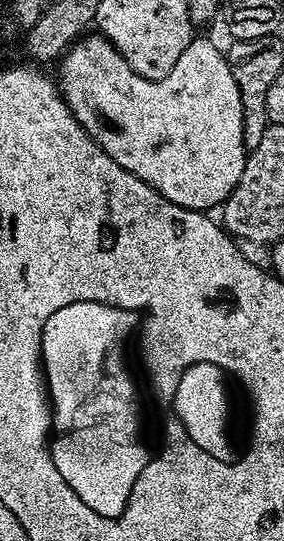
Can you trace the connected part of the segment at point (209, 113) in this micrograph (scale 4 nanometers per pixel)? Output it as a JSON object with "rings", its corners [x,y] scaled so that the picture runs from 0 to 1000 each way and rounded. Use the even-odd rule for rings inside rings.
{"rings":[[[331,68],[268,76],[204,116],[208,172],[285,237],[426,311],[468,318],[468,325],[525,340],[581,370],[718,392],[754,390],[754,381],[782,383],[820,348],[835,348],[877,283],[856,262],[849,170],[835,170],[835,148],[820,148],[796,98],[729,70],[676,68],[665,89],[637,96],[637,111],[609,118],[609,133],[542,152],[482,135],[387,74]]]}

